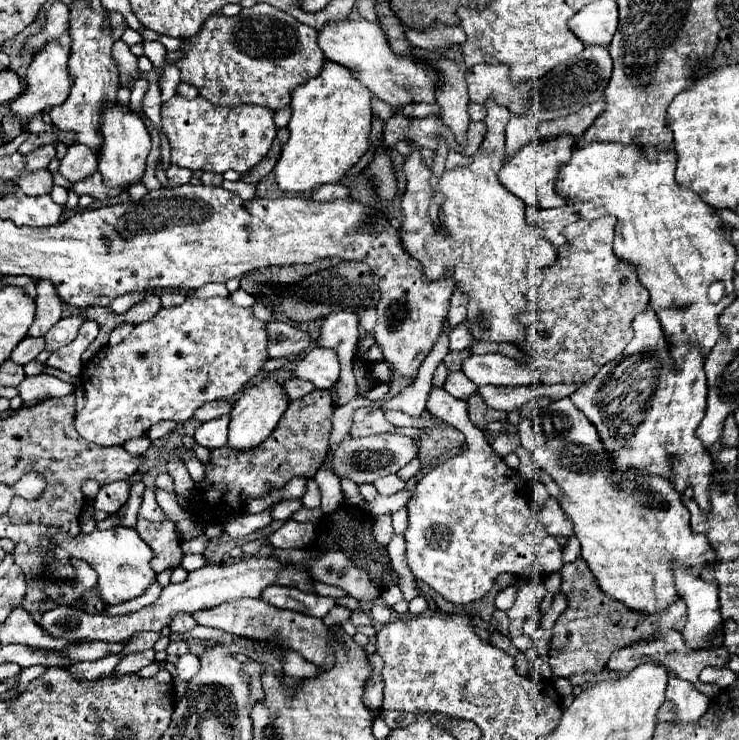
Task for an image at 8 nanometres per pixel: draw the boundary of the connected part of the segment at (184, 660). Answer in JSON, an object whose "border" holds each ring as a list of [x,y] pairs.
{"border":[[[186,653],[186,655],[178,657],[174,679],[176,679],[176,681],[190,681],[190,679],[196,675],[198,669],[200,669],[198,657],[194,657],[192,653]]]}

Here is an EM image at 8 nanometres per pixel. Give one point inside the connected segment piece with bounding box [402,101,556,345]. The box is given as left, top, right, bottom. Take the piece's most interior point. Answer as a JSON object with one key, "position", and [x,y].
{"position":[494,256]}

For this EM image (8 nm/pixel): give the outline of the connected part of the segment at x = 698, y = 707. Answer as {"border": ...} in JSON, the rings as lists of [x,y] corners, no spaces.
{"border":[[[668,671],[668,687],[666,687],[666,699],[676,705],[676,721],[698,721],[702,713],[706,713],[710,699],[700,693],[690,681],[678,679],[672,671]]]}

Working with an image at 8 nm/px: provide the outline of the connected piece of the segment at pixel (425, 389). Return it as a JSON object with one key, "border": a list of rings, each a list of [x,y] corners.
{"border":[[[448,323],[444,325],[444,331],[442,331],[442,337],[438,339],[438,345],[430,351],[430,357],[426,357],[426,361],[422,363],[422,369],[418,373],[418,379],[412,383],[412,387],[404,389],[402,393],[398,393],[392,401],[388,401],[382,409],[388,411],[388,409],[398,409],[398,411],[404,411],[412,417],[422,417],[426,415],[426,401],[428,401],[428,395],[430,395],[430,381],[432,381],[432,373],[434,369],[440,365],[440,361],[444,359],[444,355],[448,353],[448,345],[446,345],[446,337],[448,337]]]}

